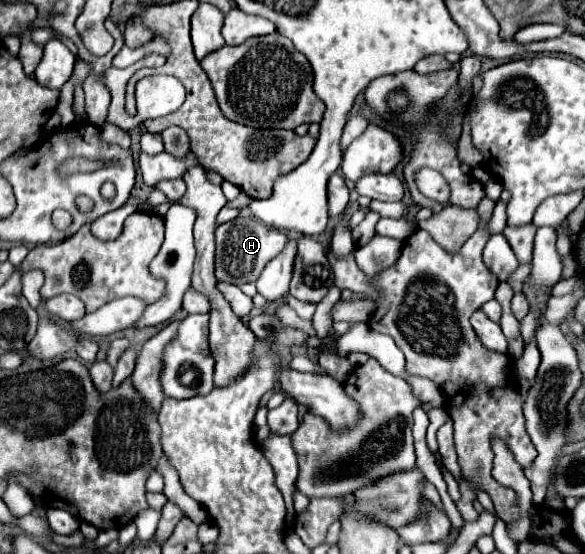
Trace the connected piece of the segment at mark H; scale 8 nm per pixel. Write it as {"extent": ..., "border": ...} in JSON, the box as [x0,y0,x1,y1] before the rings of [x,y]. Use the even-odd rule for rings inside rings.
{"extent":[215,210,289,286],"border":[[[241,210],[241,214],[235,220],[225,222],[215,230],[215,240],[217,240],[217,256],[215,256],[217,280],[227,280],[231,284],[241,286],[245,282],[257,282],[265,264],[283,250],[289,238],[287,234],[261,224],[247,210]]]}

